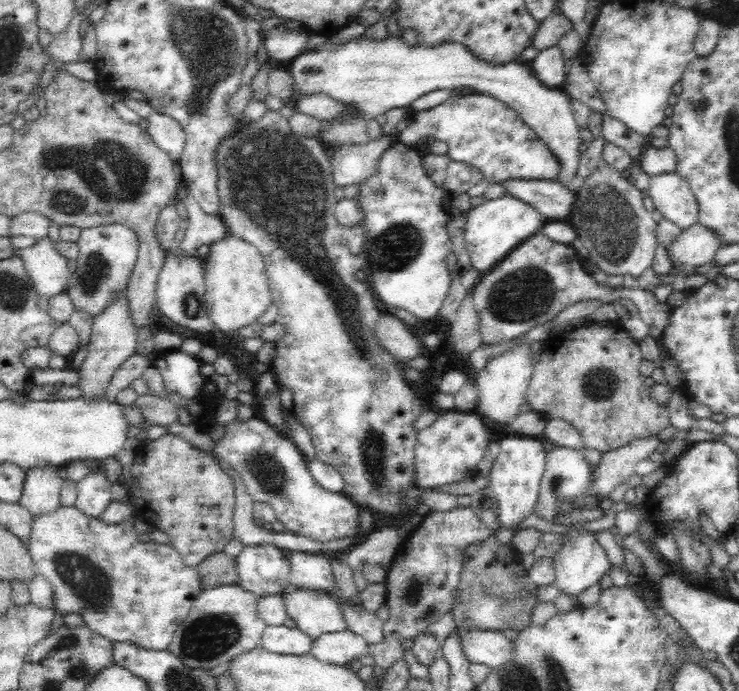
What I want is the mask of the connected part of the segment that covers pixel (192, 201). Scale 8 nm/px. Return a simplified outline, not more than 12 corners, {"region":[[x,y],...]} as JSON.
{"region":[[182,180],[177,198],[189,220],[178,253],[196,256],[198,248],[229,235],[221,216],[204,214]]}

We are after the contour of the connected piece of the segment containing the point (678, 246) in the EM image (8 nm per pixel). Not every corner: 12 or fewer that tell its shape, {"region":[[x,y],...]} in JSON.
{"region":[[698,223],[670,246],[671,262],[695,268],[712,263],[723,245],[716,231]]}

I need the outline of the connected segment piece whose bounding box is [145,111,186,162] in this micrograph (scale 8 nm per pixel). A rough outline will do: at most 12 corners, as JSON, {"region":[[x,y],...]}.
{"region":[[151,112],[145,129],[175,162],[186,144],[171,116]]}

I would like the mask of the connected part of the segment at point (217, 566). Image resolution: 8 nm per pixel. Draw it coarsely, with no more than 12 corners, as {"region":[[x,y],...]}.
{"region":[[213,553],[197,566],[205,588],[239,584],[235,557]]}

